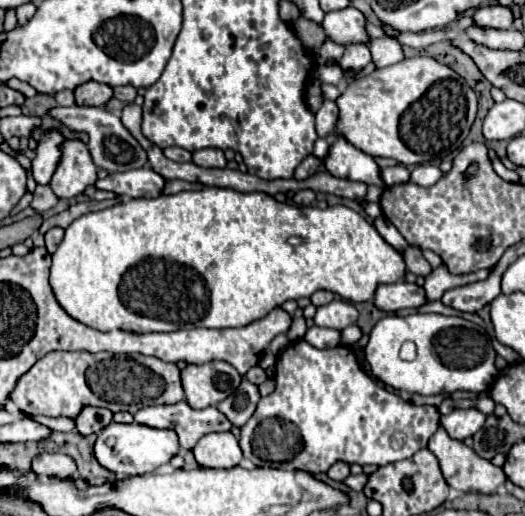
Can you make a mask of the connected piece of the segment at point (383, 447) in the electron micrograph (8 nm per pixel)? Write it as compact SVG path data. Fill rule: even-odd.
M305 340L295 342L297 344L289 344L277 358L275 392L261 398L255 414L241 428L239 444L245 458L253 464L267 462L281 466L291 460L291 468L319 474L327 472L337 460L361 466L385 466L405 460L427 446L439 426L435 406L417 406L385 390L359 368L355 352L347 346L319 350ZM265 418L281 418L293 422L295 428L293 424L265 426Z

